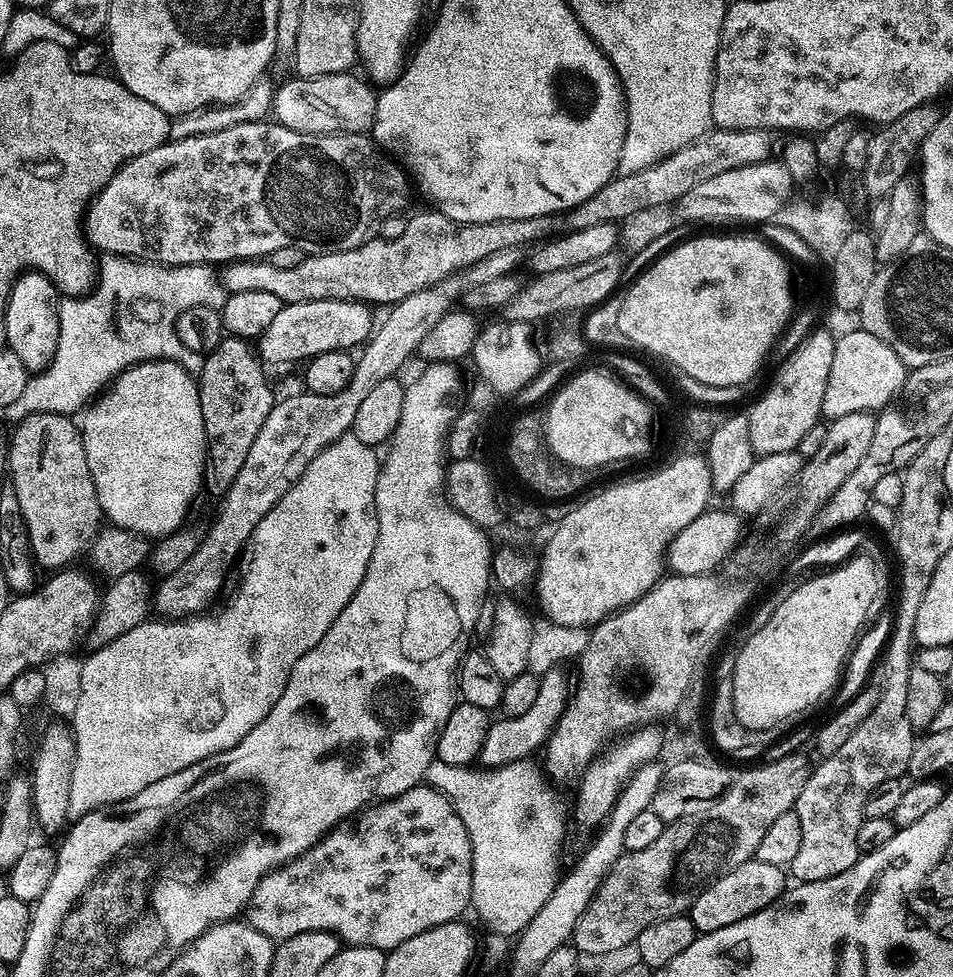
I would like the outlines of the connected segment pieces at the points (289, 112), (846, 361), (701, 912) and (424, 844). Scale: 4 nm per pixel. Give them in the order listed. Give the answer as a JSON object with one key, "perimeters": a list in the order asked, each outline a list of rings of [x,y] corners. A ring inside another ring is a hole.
{"perimeters":[[[[351,71],[325,76],[291,78],[277,87],[271,115],[275,123],[290,130],[323,136],[329,132],[367,133],[374,122],[377,93],[367,79],[359,80]]],[[[859,326],[853,328],[853,332],[836,336],[834,362],[830,362],[830,378],[826,378],[826,394],[822,398],[822,413],[829,421],[855,412],[879,413],[900,395],[908,378],[909,369],[889,344]]],[[[755,858],[730,870],[730,874],[719,876],[701,890],[691,906],[690,915],[697,933],[722,930],[722,926],[734,926],[734,922],[742,922],[742,918],[750,918],[750,914],[758,914],[758,910],[777,903],[786,891],[784,876],[786,880],[785,869],[758,862]]],[[[421,782],[416,787],[406,790],[406,794],[395,796],[392,800],[381,800],[365,808],[363,812],[355,817],[351,826],[333,828],[324,839],[320,840],[299,859],[266,876],[259,887],[256,888],[256,893],[252,896],[252,902],[246,909],[246,920],[254,930],[266,934],[273,942],[289,940],[294,938],[294,934],[322,930],[323,932],[333,932],[335,936],[340,937],[345,945],[353,948],[366,946],[367,948],[376,948],[378,951],[387,954],[402,942],[414,938],[414,934],[422,934],[434,926],[442,926],[451,920],[460,920],[463,917],[463,912],[469,911],[471,902],[472,847],[470,846],[470,836],[466,834],[466,826],[462,822],[462,818],[458,818],[456,807],[453,806],[449,797],[445,796],[439,788]]]]}

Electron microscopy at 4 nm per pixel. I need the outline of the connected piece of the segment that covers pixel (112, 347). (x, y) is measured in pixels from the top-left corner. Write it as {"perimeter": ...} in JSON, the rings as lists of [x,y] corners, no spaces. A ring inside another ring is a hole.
{"perimeter":[[[101,255],[98,260],[98,279],[92,291],[59,301],[58,348],[54,350],[54,358],[43,370],[29,375],[26,390],[22,390],[20,397],[15,402],[10,402],[10,406],[3,408],[2,416],[12,420],[11,422],[19,422],[36,412],[72,416],[99,396],[127,368],[145,364],[148,360],[173,360],[188,372],[199,374],[204,365],[204,357],[181,342],[180,335],[176,333],[176,323],[183,312],[194,306],[210,306],[217,310],[223,306],[226,293],[217,278],[217,269],[207,264],[168,268],[164,264],[129,260],[126,256]]]}

